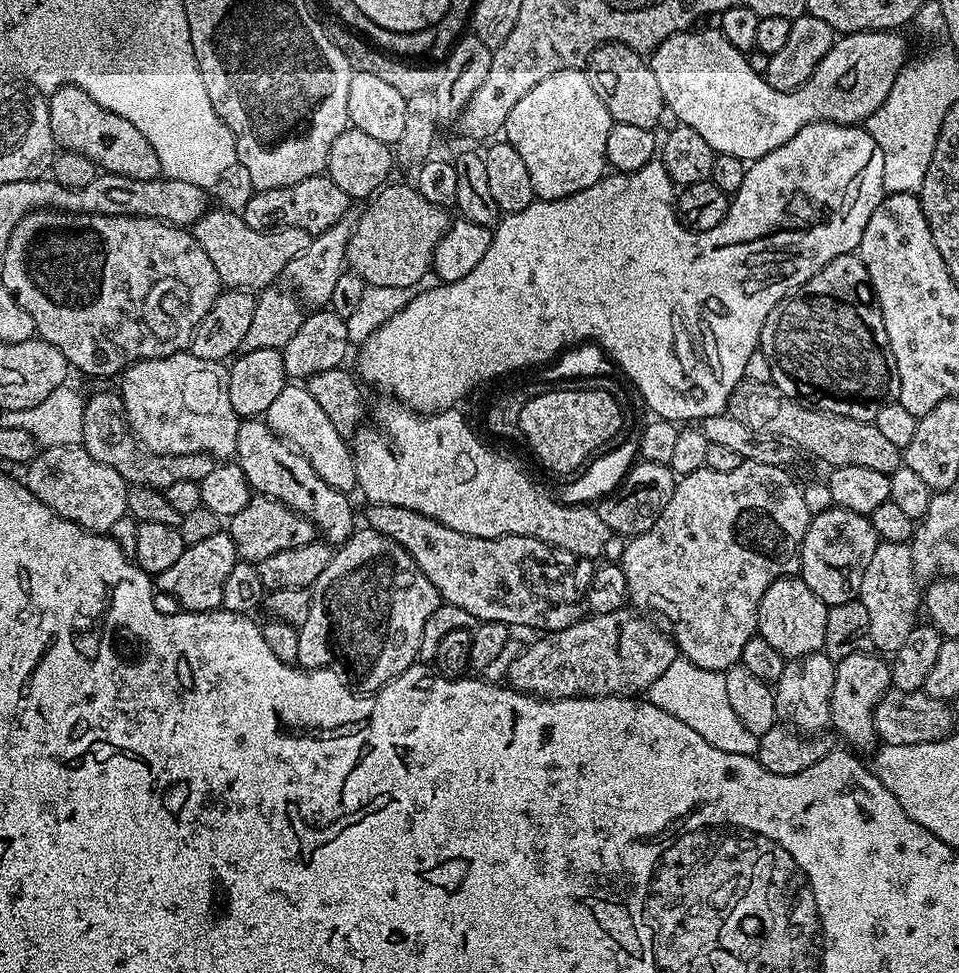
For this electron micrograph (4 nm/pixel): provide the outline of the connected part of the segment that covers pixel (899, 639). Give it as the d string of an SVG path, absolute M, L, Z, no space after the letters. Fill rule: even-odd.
M896 540L877 543L874 558L870 558L870 566L866 566L866 574L862 578L858 597L862 606L866 606L866 614L870 614L870 638L872 639L872 647L877 653L891 654L896 652L898 646L902 646L902 642L906 642L910 630L916 627L918 623L916 611L919 613L922 608L922 592L916 587L918 587L918 581L914 574L911 547L908 544L900 544Z

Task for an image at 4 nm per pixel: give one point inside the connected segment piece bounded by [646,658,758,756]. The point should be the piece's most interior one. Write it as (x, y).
(697, 697)

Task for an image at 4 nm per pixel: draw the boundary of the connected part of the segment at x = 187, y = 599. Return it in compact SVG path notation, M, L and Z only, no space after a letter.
M227 531L210 534L203 542L194 542L185 547L182 558L174 562L162 574L154 577L154 588L157 593L165 592L177 600L185 612L214 612L222 605L222 586L226 586L226 577L238 562L236 547Z

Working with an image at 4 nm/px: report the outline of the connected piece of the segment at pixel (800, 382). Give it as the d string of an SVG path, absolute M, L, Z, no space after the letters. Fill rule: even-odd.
M856 254L834 258L834 262L822 266L814 278L778 302L762 326L759 351L770 358L772 383L781 394L811 404L822 412L875 421L878 410L900 395L898 366L890 350L890 338L886 338L886 326L868 281L866 266Z

